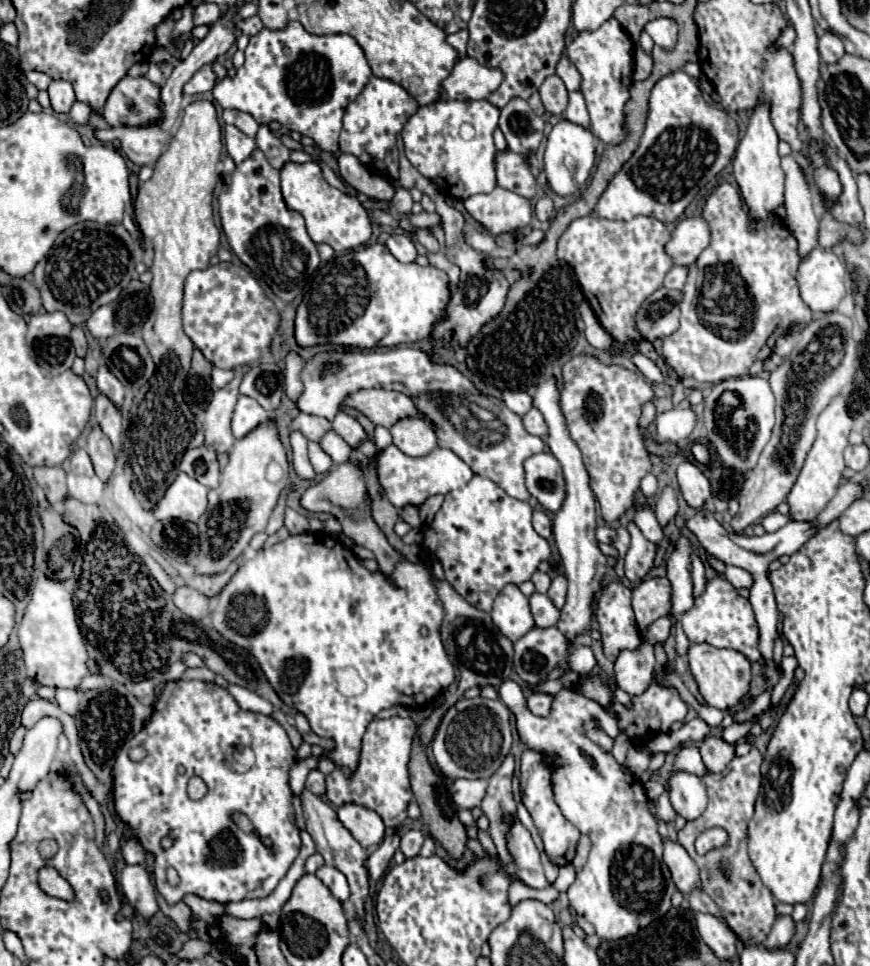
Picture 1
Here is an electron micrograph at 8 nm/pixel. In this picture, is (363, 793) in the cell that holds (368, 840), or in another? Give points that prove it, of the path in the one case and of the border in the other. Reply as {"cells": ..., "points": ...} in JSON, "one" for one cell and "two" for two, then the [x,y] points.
{"cells":"two","points":[[337,808],[344,805],[344,803],[351,802],[364,805],[368,809],[373,809],[373,812],[378,813],[382,817],[388,830]]}

